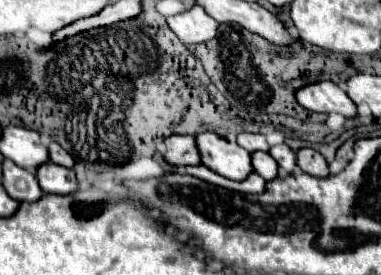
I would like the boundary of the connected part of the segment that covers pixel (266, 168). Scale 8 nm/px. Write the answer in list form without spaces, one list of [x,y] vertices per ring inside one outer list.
[[[254,152],[252,166],[254,166],[254,172],[258,172],[264,180],[274,180],[278,176],[278,164],[268,152]]]

